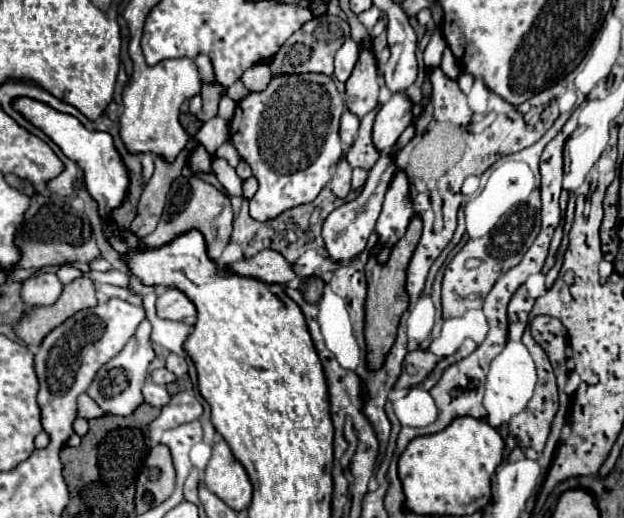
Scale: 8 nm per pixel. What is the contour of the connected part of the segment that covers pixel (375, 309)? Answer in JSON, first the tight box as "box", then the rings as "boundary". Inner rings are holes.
{"box":[365,214,421,368],"boundary":[[[415,214],[407,226],[405,236],[391,248],[389,260],[385,264],[379,264],[377,256],[373,254],[365,266],[367,270],[367,304],[365,304],[365,340],[367,340],[367,362],[369,368],[381,368],[385,354],[395,342],[397,326],[401,320],[401,314],[409,308],[409,296],[405,292],[405,272],[407,264],[413,256],[413,250],[421,238],[421,218]]]}

